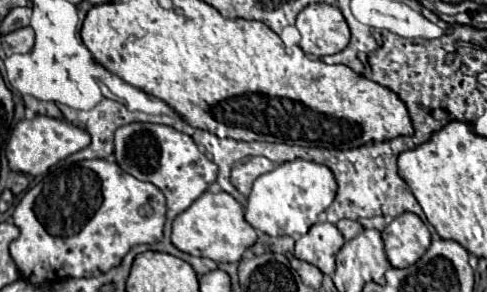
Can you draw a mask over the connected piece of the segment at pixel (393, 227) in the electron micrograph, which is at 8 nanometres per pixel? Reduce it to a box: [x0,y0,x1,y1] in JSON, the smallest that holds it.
[383,213,431,267]

